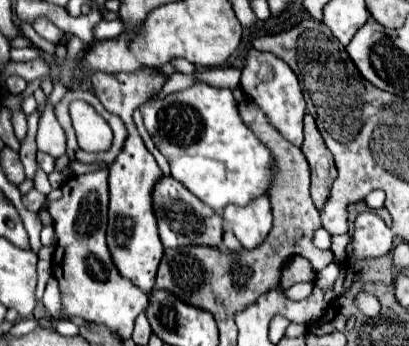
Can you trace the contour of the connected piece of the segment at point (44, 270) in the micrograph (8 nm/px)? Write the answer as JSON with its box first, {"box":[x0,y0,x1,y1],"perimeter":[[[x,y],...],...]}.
{"box":[35,261,51,301],"perimeter":[[[39,261],[37,275],[39,275],[39,279],[37,279],[37,293],[35,295],[37,295],[37,301],[41,301],[43,291],[45,291],[45,283],[51,277],[51,263],[49,261]]]}

